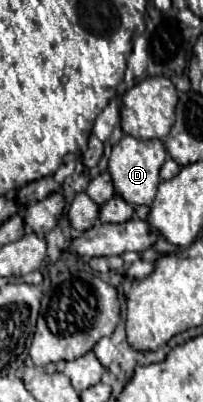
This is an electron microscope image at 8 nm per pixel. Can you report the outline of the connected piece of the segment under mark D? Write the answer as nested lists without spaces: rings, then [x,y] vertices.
[[[125,135],[111,151],[109,157],[109,173],[115,185],[115,191],[131,205],[151,205],[157,193],[157,187],[161,183],[159,177],[159,169],[165,163],[167,151],[165,145],[159,139],[151,139],[151,141],[143,141],[143,139],[135,139],[131,135]]]

